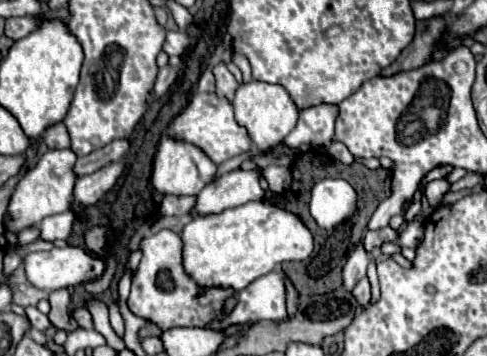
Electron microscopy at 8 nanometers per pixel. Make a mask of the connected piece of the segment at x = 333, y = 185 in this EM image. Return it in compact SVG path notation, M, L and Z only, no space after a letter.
M323 179L313 187L311 215L319 227L331 230L336 223L342 223L357 211L355 203L357 195L347 181Z

